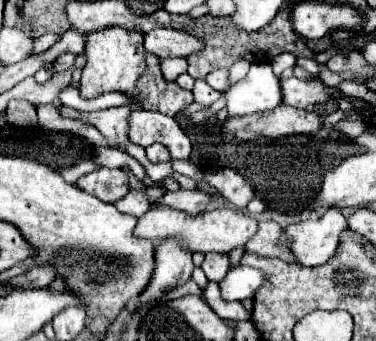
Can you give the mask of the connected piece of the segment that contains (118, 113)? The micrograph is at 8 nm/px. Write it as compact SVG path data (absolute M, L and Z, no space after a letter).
M125 105L125 107L111 107L105 111L95 111L95 113L79 113L75 109L63 109L63 113L67 113L69 117L81 117L91 121L99 133L109 139L109 145L115 149L121 149L127 141L129 141L129 115L131 115L133 107Z

